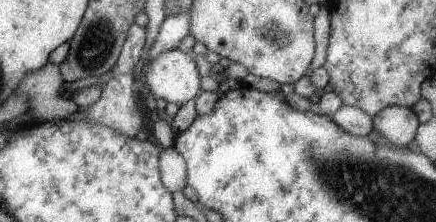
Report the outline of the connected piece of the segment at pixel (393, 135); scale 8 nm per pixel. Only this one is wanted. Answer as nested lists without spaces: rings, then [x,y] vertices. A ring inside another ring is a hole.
[[[392,105],[381,109],[372,117],[373,129],[378,131],[392,147],[413,146],[420,118],[410,107]]]

